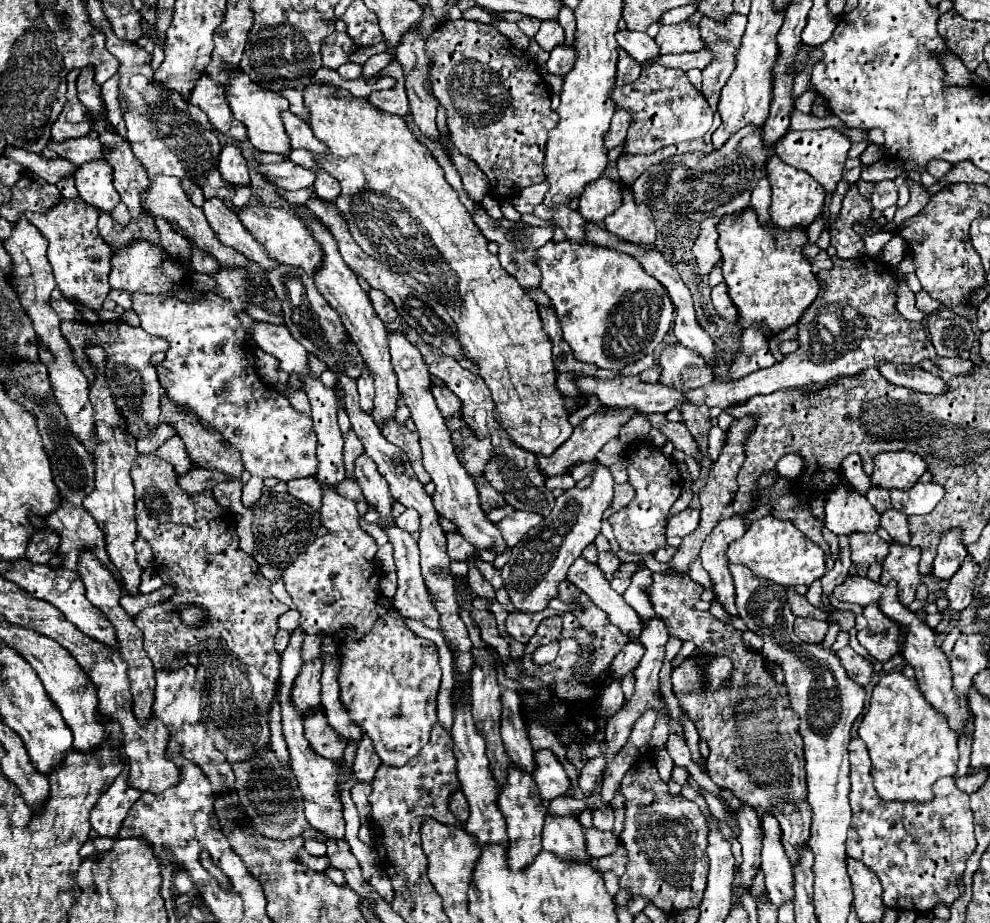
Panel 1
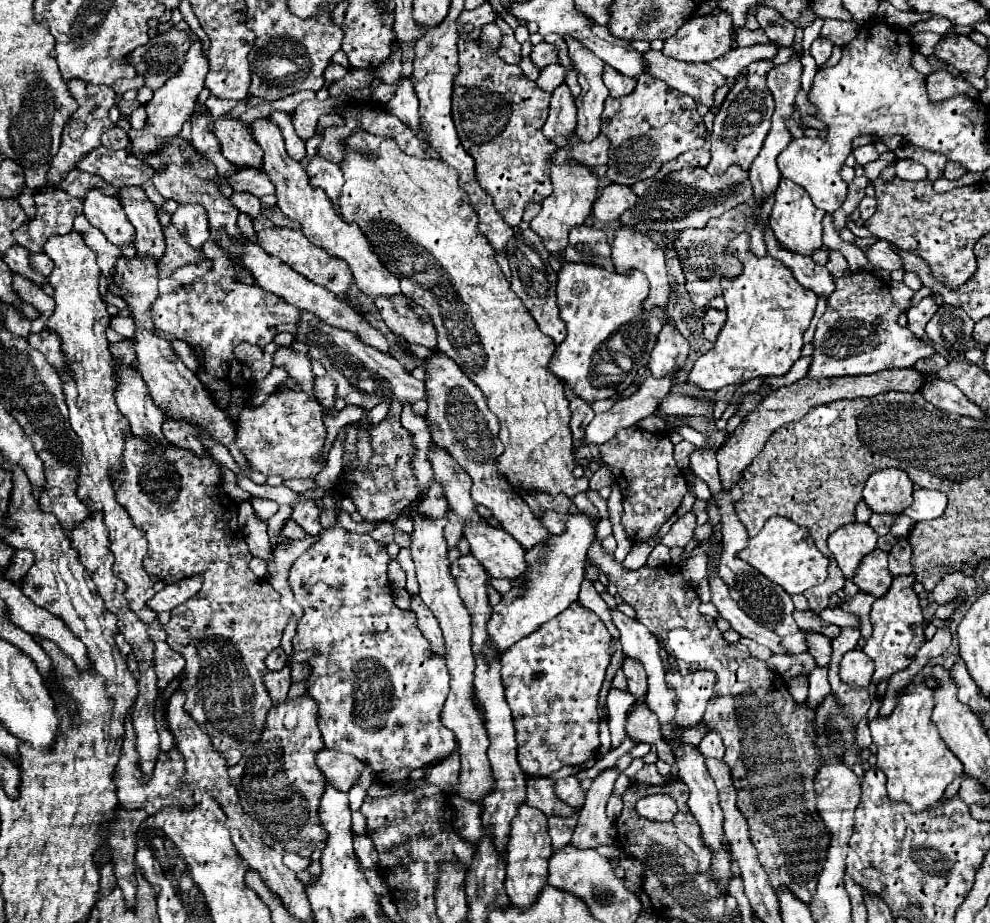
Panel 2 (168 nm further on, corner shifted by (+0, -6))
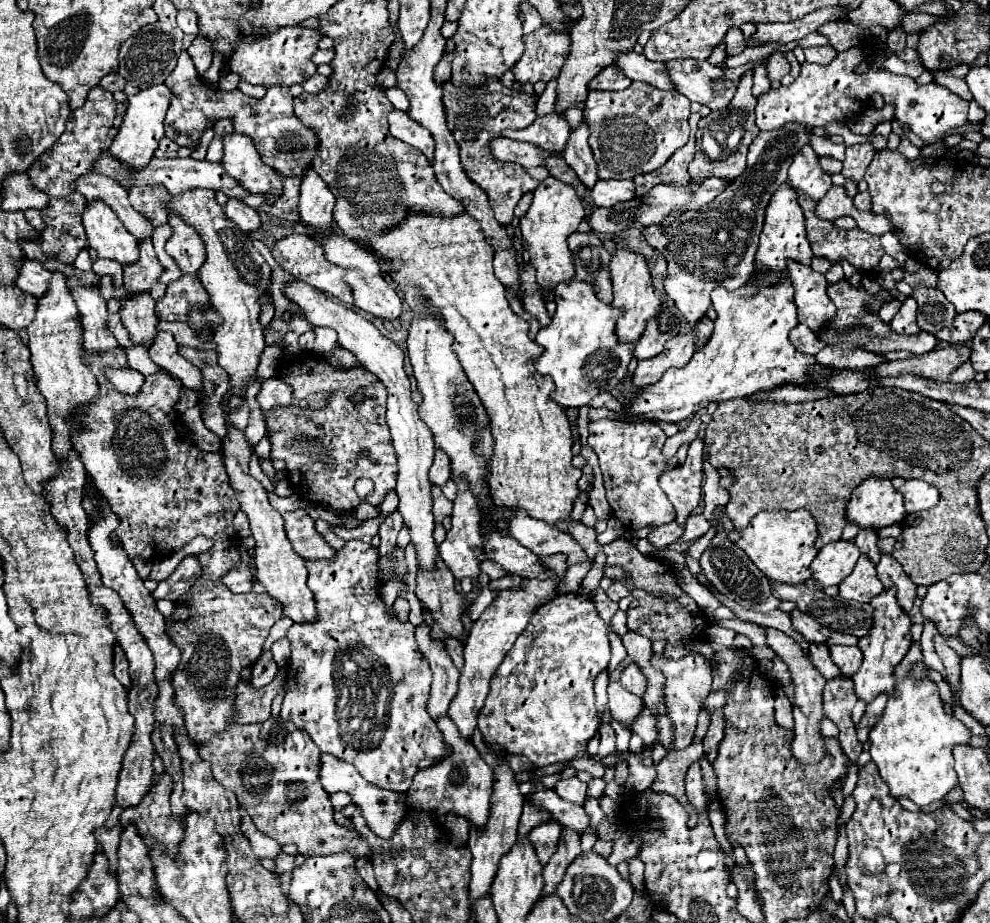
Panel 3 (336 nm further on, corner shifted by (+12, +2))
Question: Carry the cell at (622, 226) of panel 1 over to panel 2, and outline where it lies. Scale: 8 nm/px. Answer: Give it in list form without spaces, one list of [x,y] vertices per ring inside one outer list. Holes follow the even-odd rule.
[[[619,227],[615,231],[613,241],[613,263],[619,273],[629,273],[633,269],[639,269],[647,275],[651,283],[649,297],[643,301],[643,309],[651,311],[655,307],[665,309],[671,285],[665,271],[665,253],[659,249],[647,235],[643,233],[631,233],[631,229]]]

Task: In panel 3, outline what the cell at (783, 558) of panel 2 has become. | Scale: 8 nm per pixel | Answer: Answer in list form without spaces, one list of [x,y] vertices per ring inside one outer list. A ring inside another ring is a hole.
[[[805,509],[761,511],[739,533],[739,541],[735,545],[743,549],[749,555],[749,559],[757,565],[757,569],[763,571],[771,581],[783,581],[795,585],[795,583],[805,583],[811,577],[809,565],[817,555],[817,549],[813,547],[815,537],[817,537],[817,525],[811,513]]]

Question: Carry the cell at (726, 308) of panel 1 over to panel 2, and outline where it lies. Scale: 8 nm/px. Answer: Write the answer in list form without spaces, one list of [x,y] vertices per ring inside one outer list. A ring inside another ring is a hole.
[[[707,309],[705,317],[703,317],[703,335],[713,343],[725,323],[725,313],[723,311],[717,311],[717,309]]]

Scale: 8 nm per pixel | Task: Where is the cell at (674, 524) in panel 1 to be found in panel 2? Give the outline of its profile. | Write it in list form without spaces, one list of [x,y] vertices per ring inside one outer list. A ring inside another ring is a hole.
[[[687,513],[687,515],[683,515],[681,519],[677,519],[673,525],[671,525],[671,529],[669,529],[669,533],[661,539],[661,543],[663,545],[667,545],[667,547],[675,547],[675,545],[681,545],[681,547],[685,547],[691,539],[693,539],[693,531],[695,531],[695,513]]]

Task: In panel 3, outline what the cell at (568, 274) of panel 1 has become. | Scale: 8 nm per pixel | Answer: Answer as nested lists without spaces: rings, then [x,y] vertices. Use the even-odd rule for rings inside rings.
[[[573,277],[569,283],[557,285],[555,287],[555,315],[553,321],[539,329],[535,341],[543,347],[541,357],[533,363],[535,369],[541,375],[549,375],[555,383],[555,395],[553,399],[561,405],[561,407],[583,407],[587,405],[595,395],[603,393],[603,391],[611,391],[617,383],[621,383],[627,377],[627,365],[633,357],[633,345],[631,343],[623,343],[619,341],[617,333],[615,333],[615,325],[619,319],[619,309],[615,309],[615,305],[605,303],[597,297],[597,291],[593,285],[589,285],[587,281],[579,281],[577,277]]]

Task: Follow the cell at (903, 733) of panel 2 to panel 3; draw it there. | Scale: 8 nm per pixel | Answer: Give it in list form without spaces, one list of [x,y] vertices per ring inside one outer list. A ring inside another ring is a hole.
[[[905,677],[895,685],[895,693],[889,697],[881,719],[875,723],[875,727],[869,733],[869,743],[871,743],[869,753],[883,781],[889,785],[889,791],[893,797],[897,799],[909,797],[917,805],[929,805],[933,801],[943,799],[957,785],[951,749],[953,745],[963,743],[963,739],[971,739],[971,731],[959,719],[945,713],[937,685],[927,677],[919,677],[919,679]]]

